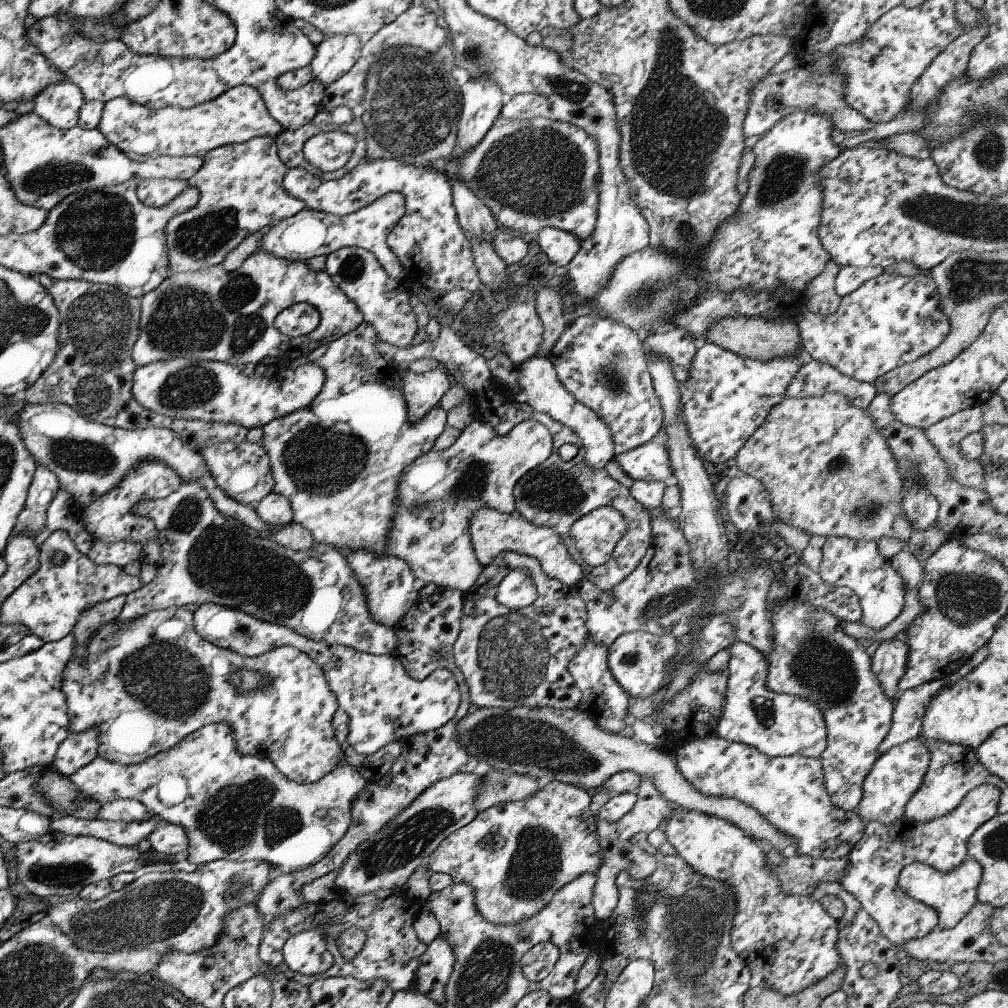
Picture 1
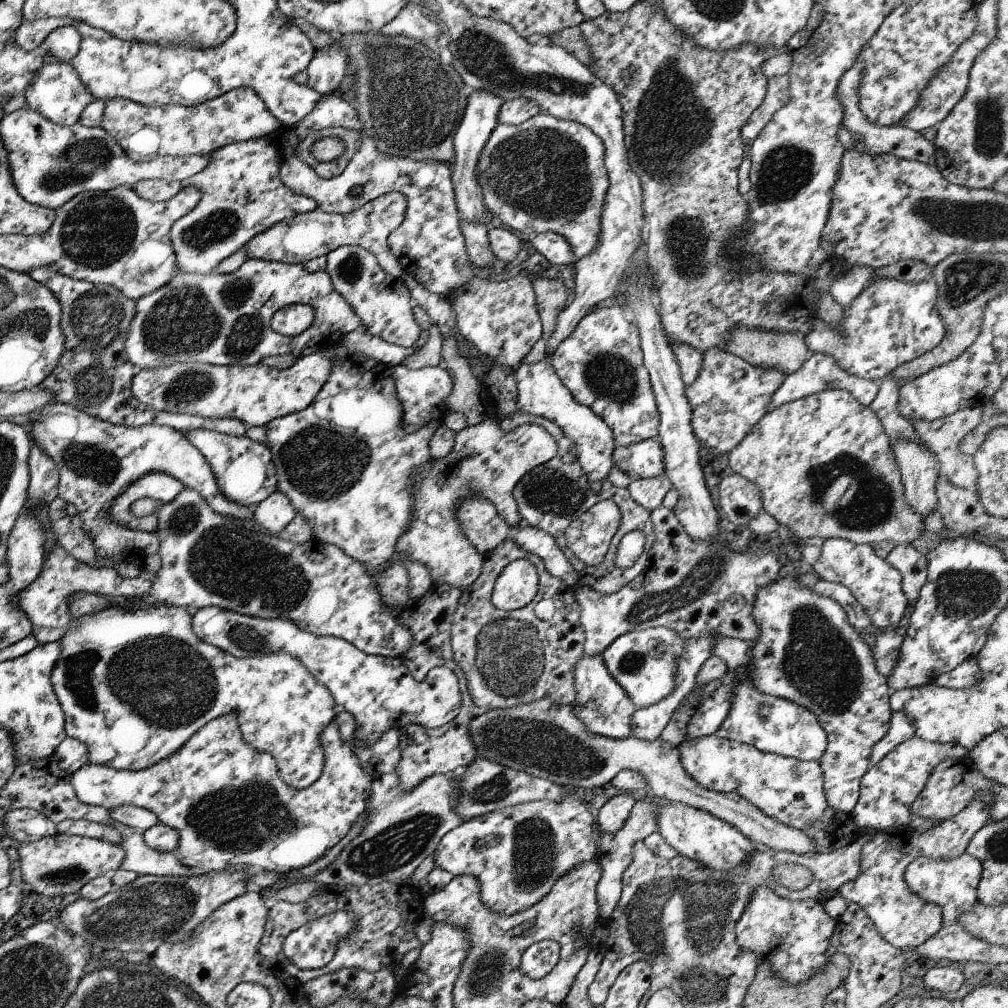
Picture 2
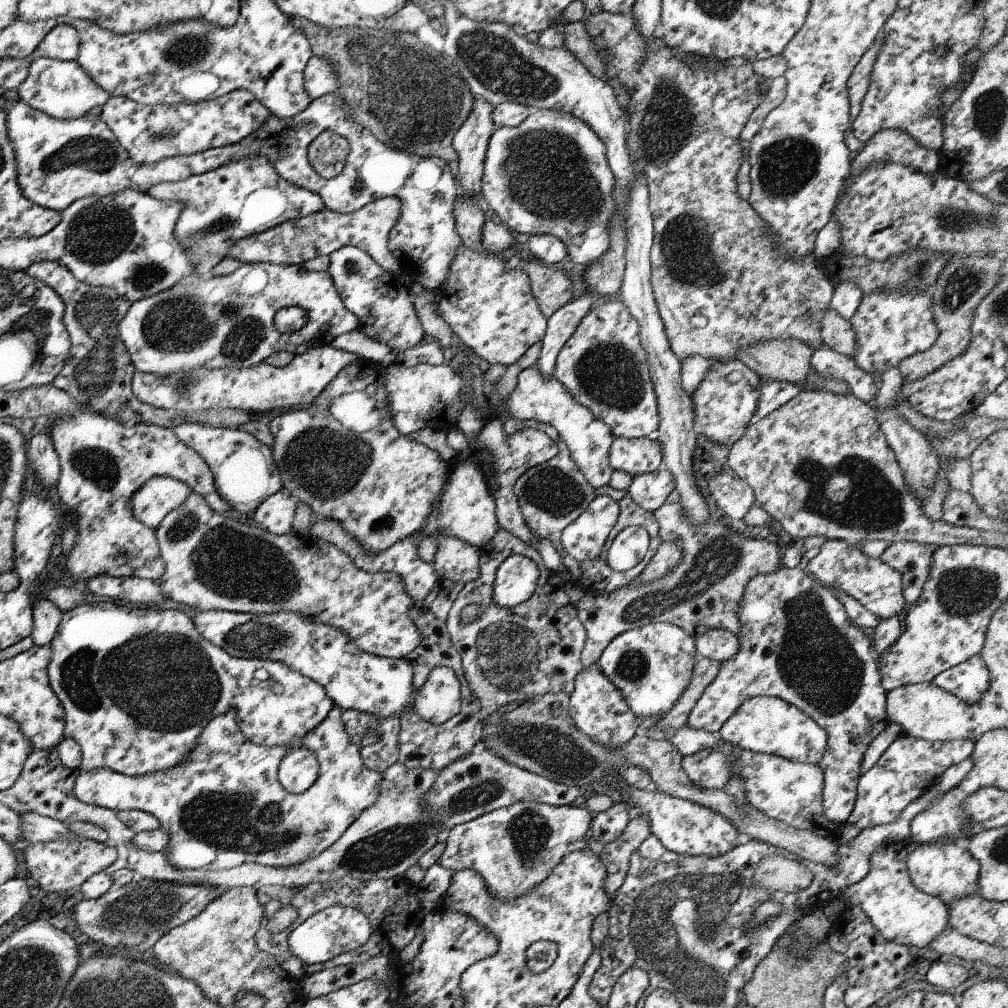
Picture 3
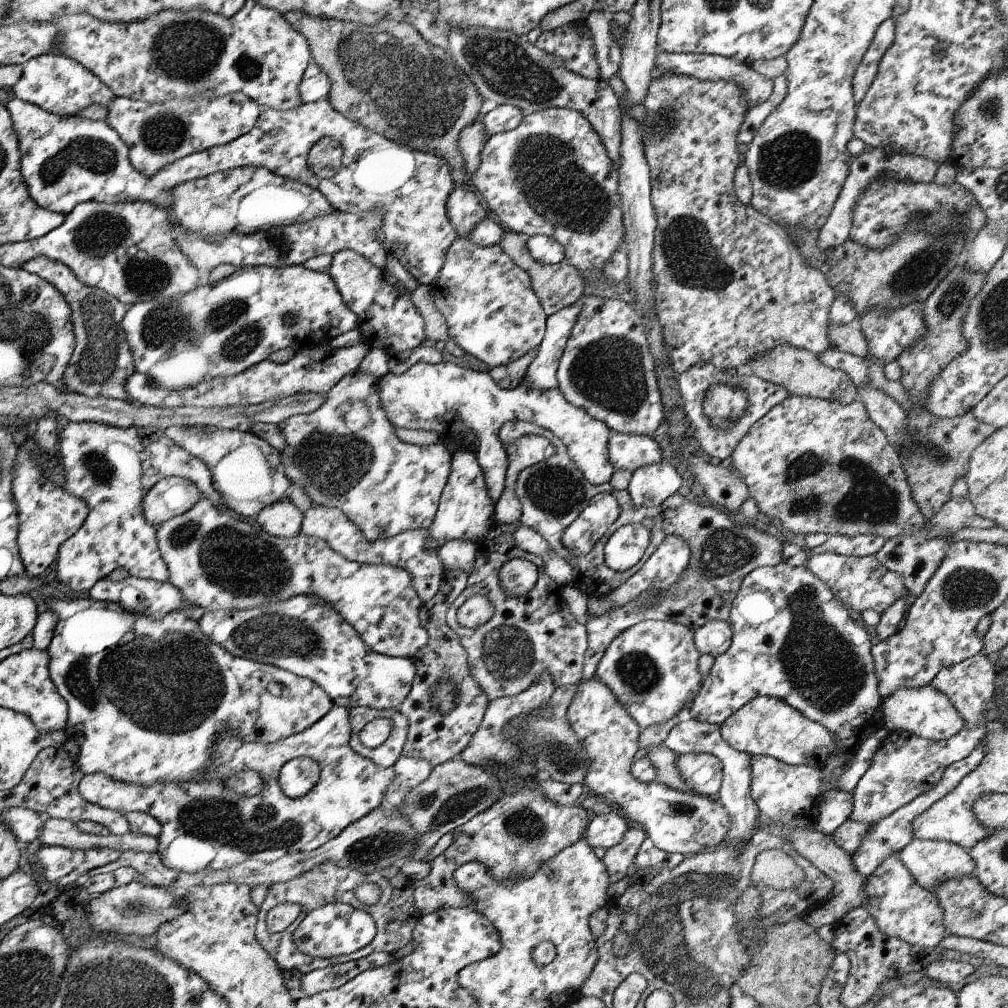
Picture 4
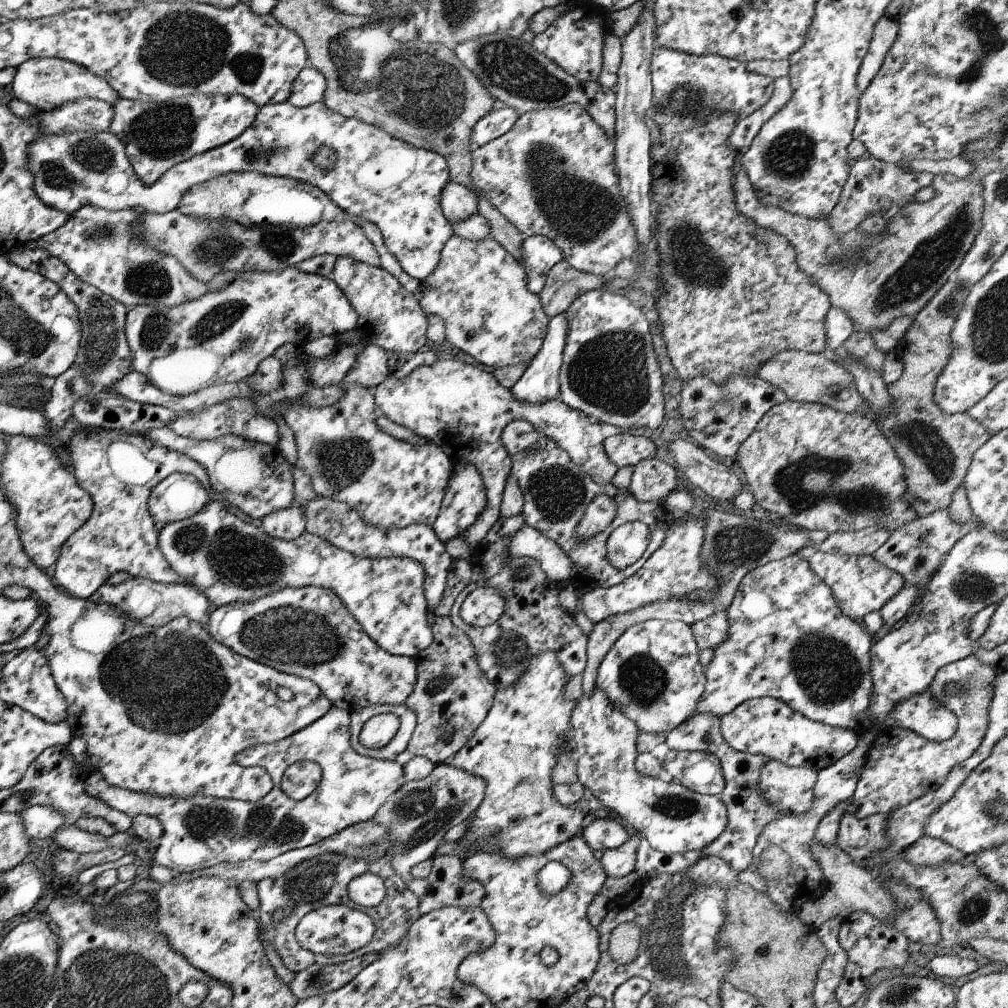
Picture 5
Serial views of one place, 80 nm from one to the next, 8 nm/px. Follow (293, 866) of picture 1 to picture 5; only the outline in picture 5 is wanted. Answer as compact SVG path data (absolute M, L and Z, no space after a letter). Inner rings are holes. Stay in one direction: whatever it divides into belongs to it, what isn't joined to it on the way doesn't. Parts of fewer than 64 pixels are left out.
M331 705L324 716L297 733L293 733L281 741L251 746L251 748L245 748L243 752L240 752L235 757L235 762L239 766L260 767L272 781L271 790L255 802L215 798L213 796L193 796L193 798L177 798L175 800L175 798L139 794L139 792L109 786L103 781L102 775L97 772L86 774L83 790L91 798L101 800L105 806L120 811L131 819L135 816L147 815L159 820L163 832L161 832L155 846L152 866L169 868L169 870L177 873L189 873L215 866L220 862L231 862L231 864L238 865L245 860L269 861L286 851L316 844L353 824L372 819L377 808L405 783L403 766L395 760L370 758L359 755L350 748L349 722L349 713ZM302 760L315 762L320 767L322 774L317 788L303 800L297 801L289 798L281 790L280 782L285 768L293 762Z

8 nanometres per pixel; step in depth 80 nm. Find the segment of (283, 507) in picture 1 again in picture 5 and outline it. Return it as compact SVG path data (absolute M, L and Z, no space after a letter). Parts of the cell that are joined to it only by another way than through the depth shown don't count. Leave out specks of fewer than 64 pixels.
M297 505L275 510L261 518L260 530L270 538L293 541L304 532L303 512Z

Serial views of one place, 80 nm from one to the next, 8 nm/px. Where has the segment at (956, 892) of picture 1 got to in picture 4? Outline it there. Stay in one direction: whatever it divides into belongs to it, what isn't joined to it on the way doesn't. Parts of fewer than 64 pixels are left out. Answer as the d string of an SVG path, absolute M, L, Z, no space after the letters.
M913 839L905 848L898 852L901 864L910 873L914 882L923 889L932 891L935 886L943 884L949 878L961 878L961 876L970 876L973 873L973 860L968 852L947 841Z

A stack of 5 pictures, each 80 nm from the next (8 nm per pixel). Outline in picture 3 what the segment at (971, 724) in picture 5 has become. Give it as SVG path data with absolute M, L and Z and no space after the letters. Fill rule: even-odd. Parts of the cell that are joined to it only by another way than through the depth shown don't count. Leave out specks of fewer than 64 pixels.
M973 655L940 672L932 681L935 686L954 694L961 701L974 703L987 690L989 671L979 655ZM900 734L875 764L858 776L854 805L845 822L857 826L860 830L892 823L910 802L936 784L937 777L940 777L948 766L969 759L973 747L974 742L969 739L926 741Z

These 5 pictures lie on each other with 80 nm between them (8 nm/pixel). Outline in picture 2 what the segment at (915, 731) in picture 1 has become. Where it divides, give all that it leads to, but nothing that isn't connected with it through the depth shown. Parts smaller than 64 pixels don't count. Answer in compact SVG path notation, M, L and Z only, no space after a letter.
M898 710L890 714L887 732L874 745L870 754L869 762L879 762L885 754L895 748L900 742L914 736L912 720L902 711Z

